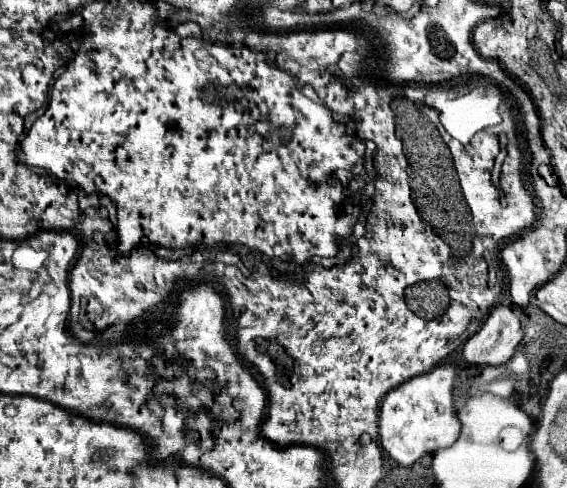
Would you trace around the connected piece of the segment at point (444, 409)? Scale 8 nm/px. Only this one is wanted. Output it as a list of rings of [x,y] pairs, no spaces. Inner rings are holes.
[[[439,365],[429,373],[405,381],[385,395],[379,411],[379,437],[383,449],[399,465],[409,467],[425,453],[433,453],[451,445],[459,435],[461,423],[453,409],[453,383],[455,367]]]

